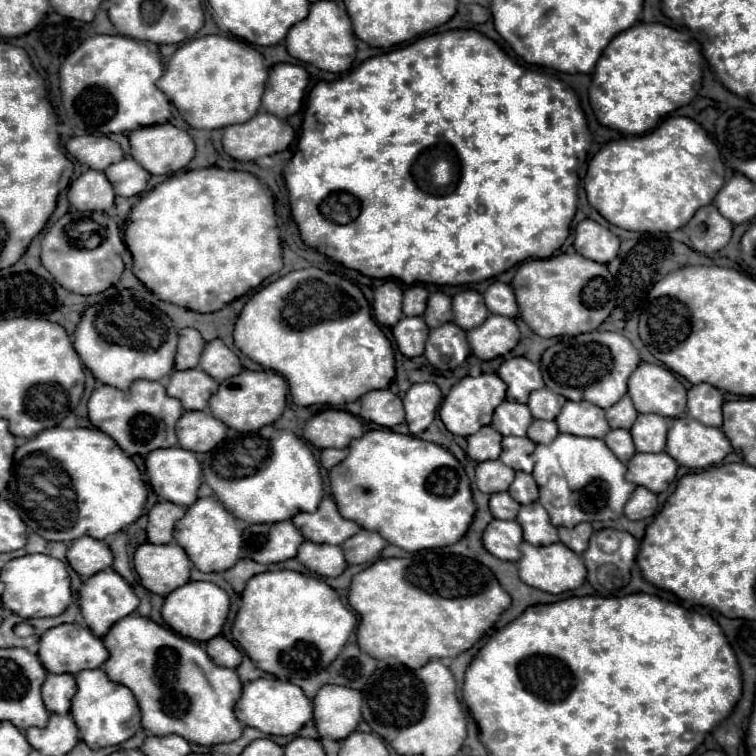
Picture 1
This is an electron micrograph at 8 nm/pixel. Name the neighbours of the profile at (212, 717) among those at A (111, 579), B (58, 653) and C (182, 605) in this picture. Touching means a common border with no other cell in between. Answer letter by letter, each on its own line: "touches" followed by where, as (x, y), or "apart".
A: touches (117, 621)
B: touches (107, 652)
C: touches (181, 635)

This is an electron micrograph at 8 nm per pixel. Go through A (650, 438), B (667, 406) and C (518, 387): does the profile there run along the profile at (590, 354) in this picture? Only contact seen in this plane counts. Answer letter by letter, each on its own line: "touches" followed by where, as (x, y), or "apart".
A: apart
B: touches (629, 377)
C: touches (541, 374)

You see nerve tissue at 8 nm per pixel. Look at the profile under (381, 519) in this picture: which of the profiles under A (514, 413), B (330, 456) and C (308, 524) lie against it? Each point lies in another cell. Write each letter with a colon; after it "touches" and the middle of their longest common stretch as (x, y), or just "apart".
A: apart
B: touches (341, 461)
C: touches (341, 514)

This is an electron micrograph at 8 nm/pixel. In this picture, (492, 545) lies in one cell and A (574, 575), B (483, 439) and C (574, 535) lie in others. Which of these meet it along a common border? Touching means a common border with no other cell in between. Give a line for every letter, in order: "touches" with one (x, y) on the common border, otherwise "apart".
A: touches (520, 551)
B: apart
C: apart

